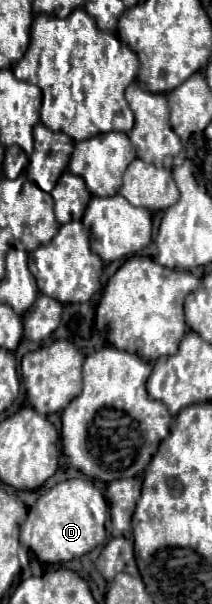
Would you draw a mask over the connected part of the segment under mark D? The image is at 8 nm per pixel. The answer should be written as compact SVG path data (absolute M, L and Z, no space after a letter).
M72 478L56 484L38 498L38 502L32 506L32 514L34 524L28 526L22 542L32 548L40 562L46 564L60 564L80 558L106 538L108 504L104 494L89 479Z

